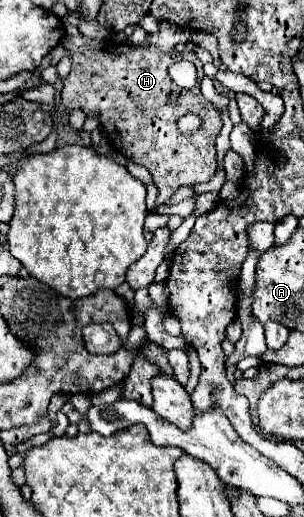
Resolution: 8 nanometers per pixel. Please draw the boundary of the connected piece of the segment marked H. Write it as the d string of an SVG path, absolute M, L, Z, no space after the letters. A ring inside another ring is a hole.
M161 21L159 31L148 35L148 43L146 45L128 45L128 43L112 43L112 41L96 41L96 39L88 39L84 35L76 35L72 37L64 49L68 51L68 57L72 59L72 71L68 75L68 79L64 81L64 89L60 95L60 101L66 109L82 109L84 113L98 117L98 123L102 127L102 131L106 133L106 139L110 141L110 145L122 153L126 159L144 165L152 177L154 177L154 185L158 187L158 197L156 197L156 205L164 205L166 201L174 195L174 191L180 185L196 185L196 183L204 183L210 181L212 175L216 173L216 149L214 149L214 139L222 129L222 119L218 109L200 93L200 82L204 75L203 64L196 57L194 52L182 52L182 56L188 56L197 68L197 83L192 89L180 89L170 77L168 77L168 67L174 63L174 59L170 57L170 51L174 45L178 43L186 43L190 41L190 33L184 31L178 25L172 25L168 21ZM172 93L180 93L180 99L176 103L172 103L170 95ZM184 113L194 113L200 117L200 127L190 135L184 135L178 131L176 123Z

